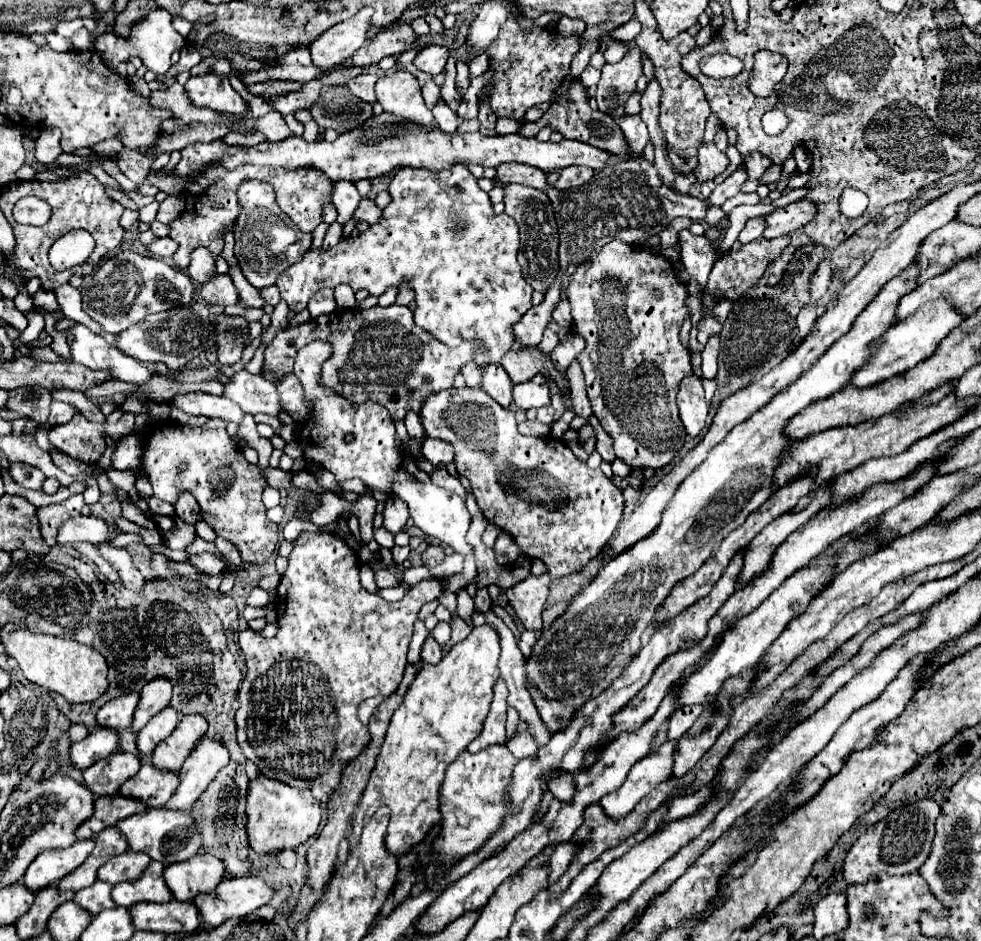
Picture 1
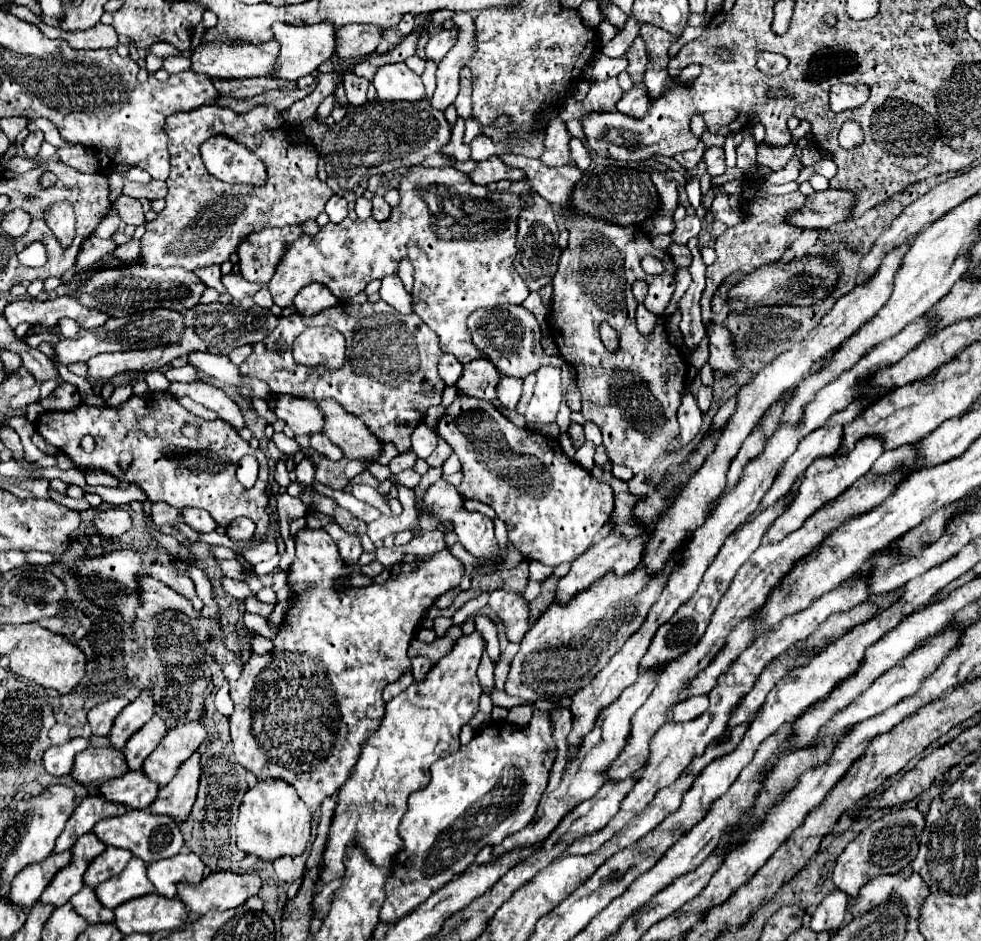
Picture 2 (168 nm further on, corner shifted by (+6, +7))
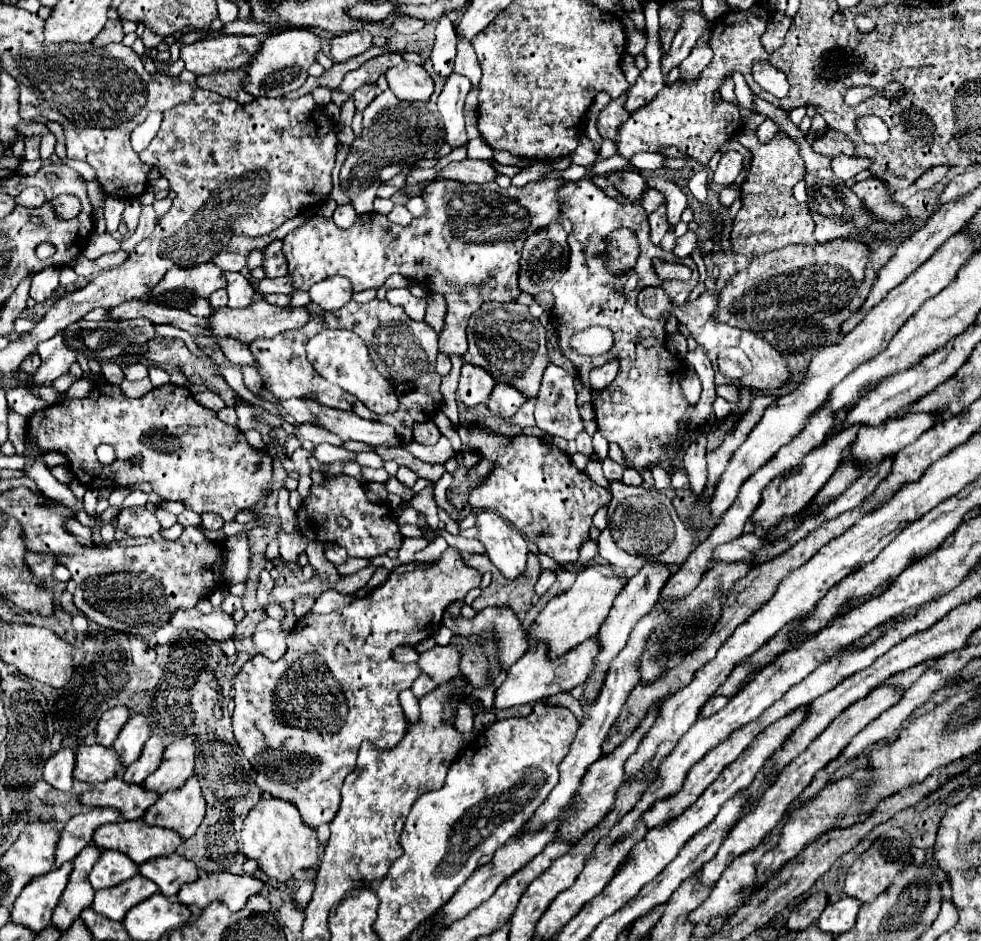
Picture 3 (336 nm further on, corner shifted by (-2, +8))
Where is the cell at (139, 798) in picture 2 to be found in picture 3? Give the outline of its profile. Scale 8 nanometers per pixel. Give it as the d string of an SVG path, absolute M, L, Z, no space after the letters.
M123 778L95 784L91 790L79 796L81 804L115 808L127 820L139 820L147 812L147 808L157 802L157 798L157 792L151 792L141 784L129 784Z

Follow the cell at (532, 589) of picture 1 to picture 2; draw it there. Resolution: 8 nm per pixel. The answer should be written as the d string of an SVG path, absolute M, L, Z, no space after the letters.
M497 589L497 591L491 593L487 605L501 619L501 623L505 627L505 637L509 641L513 641L513 643L521 641L523 635L529 629L529 625L527 625L529 607L527 607L525 599L521 595L517 595L517 593L509 593L509 591Z

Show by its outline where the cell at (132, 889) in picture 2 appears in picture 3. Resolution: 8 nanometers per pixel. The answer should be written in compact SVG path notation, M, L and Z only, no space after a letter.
M135 874L131 880L125 880L123 884L97 890L93 900L93 910L101 912L103 916L111 920L123 920L125 912L133 908L135 904L147 900L157 892L157 884L153 880L147 880L141 874Z

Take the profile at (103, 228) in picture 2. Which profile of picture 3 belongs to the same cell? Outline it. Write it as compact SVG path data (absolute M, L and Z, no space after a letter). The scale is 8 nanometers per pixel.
M103 232L103 234L91 234L87 244L85 244L85 250L83 254L89 258L89 260L97 260L99 256L107 254L107 252L117 252L119 250L119 242L109 234L109 232Z

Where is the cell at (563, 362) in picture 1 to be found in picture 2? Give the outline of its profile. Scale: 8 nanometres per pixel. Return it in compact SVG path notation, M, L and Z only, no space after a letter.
M541 367L537 373L535 391L527 407L525 419L529 423L555 423L559 405L563 401L561 389L561 369L559 367Z

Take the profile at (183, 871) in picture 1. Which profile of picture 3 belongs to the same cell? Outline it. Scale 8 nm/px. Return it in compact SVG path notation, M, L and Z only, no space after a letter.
M169 854L169 856L147 860L145 864L141 864L139 874L153 880L159 886L161 894L171 898L179 892L183 884L195 882L199 878L199 868L193 860L187 860L185 856Z

